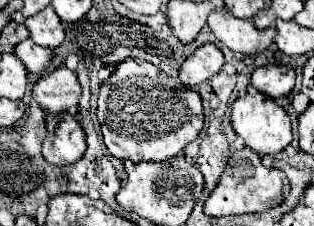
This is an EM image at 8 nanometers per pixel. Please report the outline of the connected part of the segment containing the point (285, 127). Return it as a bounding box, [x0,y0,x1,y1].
[231,92,293,156]

